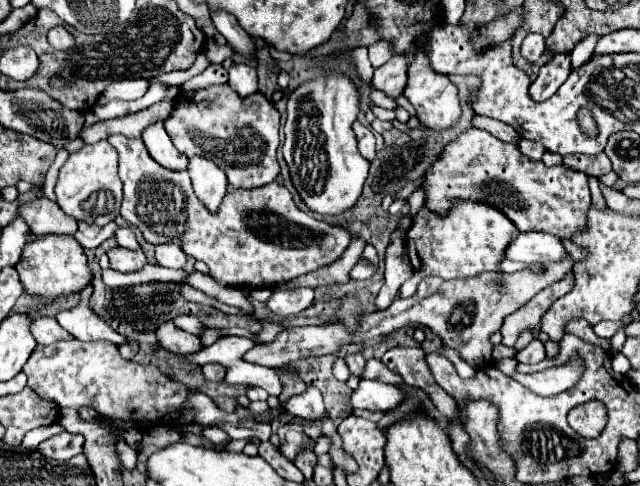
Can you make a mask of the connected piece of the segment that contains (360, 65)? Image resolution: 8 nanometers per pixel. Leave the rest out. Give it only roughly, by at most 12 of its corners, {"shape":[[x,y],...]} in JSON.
{"shape":[[367,47],[353,49],[351,57],[359,77],[369,81],[373,65],[367,57]]}

